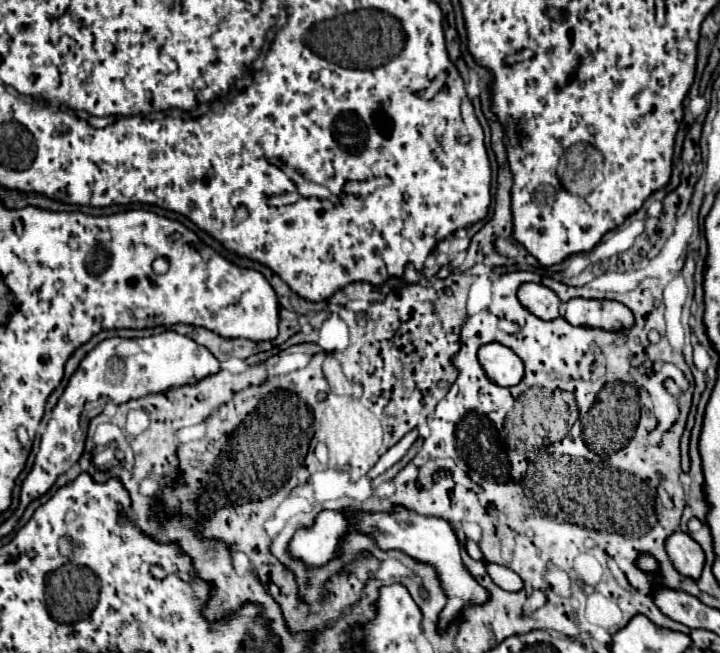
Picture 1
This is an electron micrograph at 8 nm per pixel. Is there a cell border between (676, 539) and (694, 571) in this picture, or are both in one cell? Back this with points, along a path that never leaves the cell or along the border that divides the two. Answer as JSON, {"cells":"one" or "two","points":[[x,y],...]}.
{"cells":"one","points":[[693,564]]}

